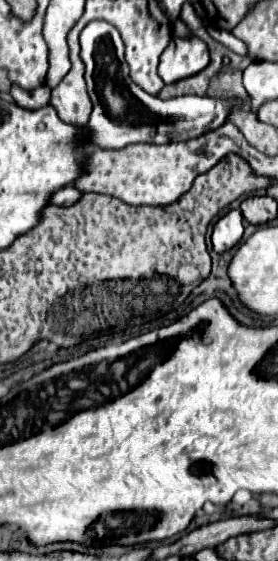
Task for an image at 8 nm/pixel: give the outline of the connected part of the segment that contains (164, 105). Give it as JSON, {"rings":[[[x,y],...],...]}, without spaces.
{"rings":[[[92,20],[80,32],[80,58],[84,54],[84,80],[88,96],[92,100],[92,114],[86,130],[86,142],[90,148],[120,150],[130,144],[170,144],[198,138],[214,128],[222,126],[230,112],[244,104],[244,100],[216,100],[208,96],[178,96],[160,100],[146,94],[130,78],[128,64],[124,60],[124,44],[118,30],[102,20]]]}

